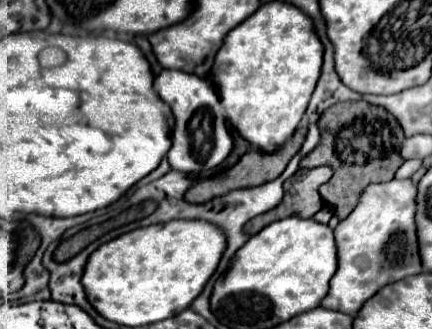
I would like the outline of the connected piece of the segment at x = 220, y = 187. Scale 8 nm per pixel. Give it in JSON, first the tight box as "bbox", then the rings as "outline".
{"bbox":[185,128,307,204],"outline":[[[299,128],[299,130],[293,134],[293,138],[287,140],[285,146],[281,146],[281,148],[279,148],[277,152],[273,152],[273,154],[261,154],[261,152],[257,152],[257,150],[247,150],[247,152],[241,156],[241,160],[239,160],[235,166],[231,166],[229,170],[225,170],[225,172],[221,172],[221,174],[215,174],[215,176],[211,176],[211,178],[205,178],[205,180],[197,182],[195,186],[191,186],[191,188],[185,192],[185,200],[191,202],[191,204],[203,204],[203,202],[209,202],[209,200],[213,200],[213,198],[217,198],[217,196],[223,196],[223,194],[231,192],[231,190],[261,186],[261,184],[265,184],[265,182],[275,180],[275,178],[287,168],[289,160],[299,152],[301,144],[305,142],[305,134],[307,134],[307,128]]]}

